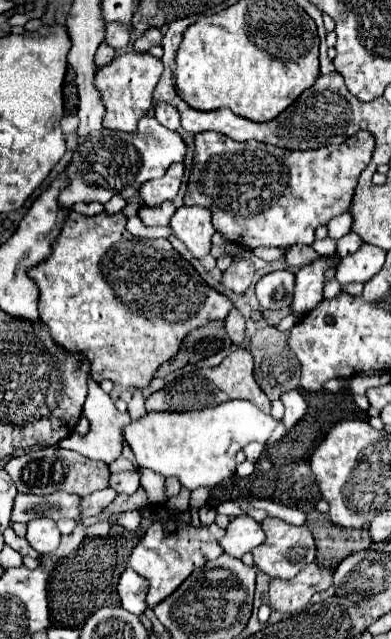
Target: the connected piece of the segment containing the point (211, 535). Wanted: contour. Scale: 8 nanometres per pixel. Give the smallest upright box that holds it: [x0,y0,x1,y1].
[129,523,225,609]

